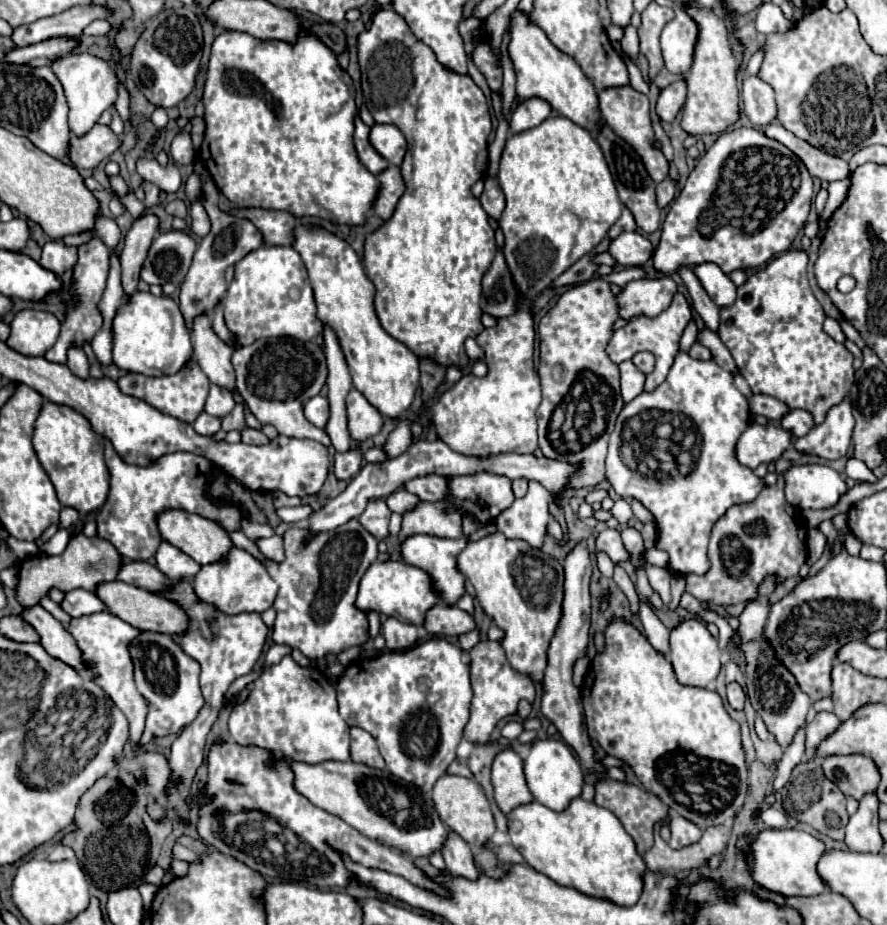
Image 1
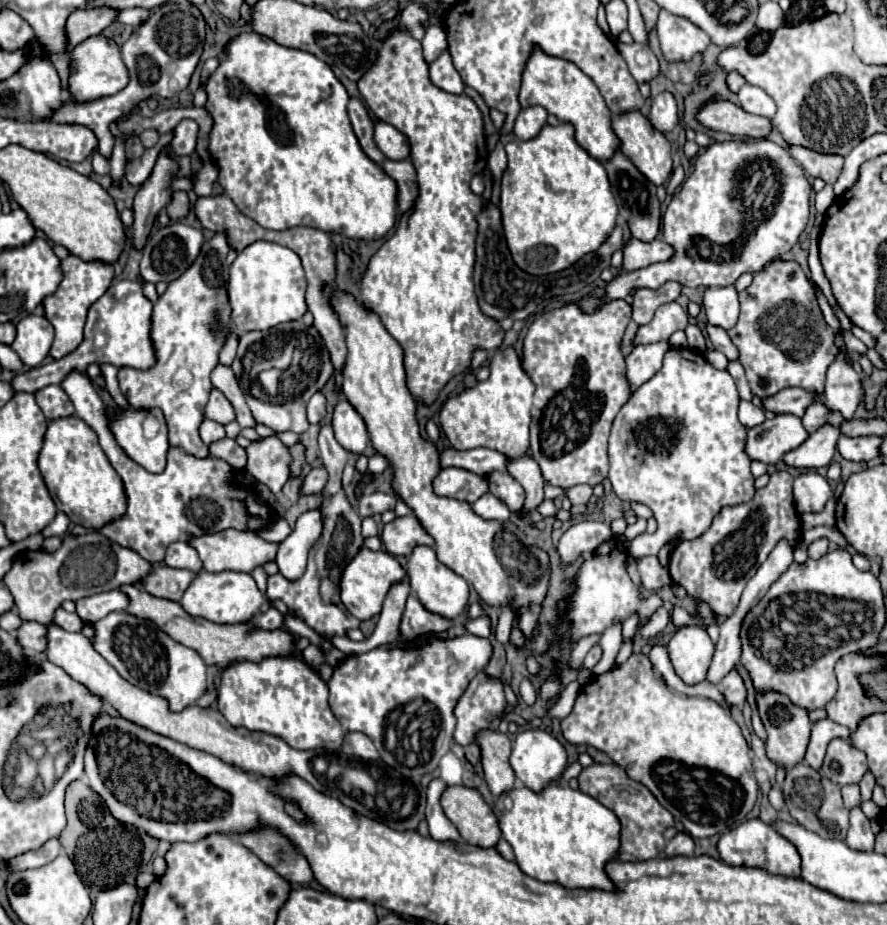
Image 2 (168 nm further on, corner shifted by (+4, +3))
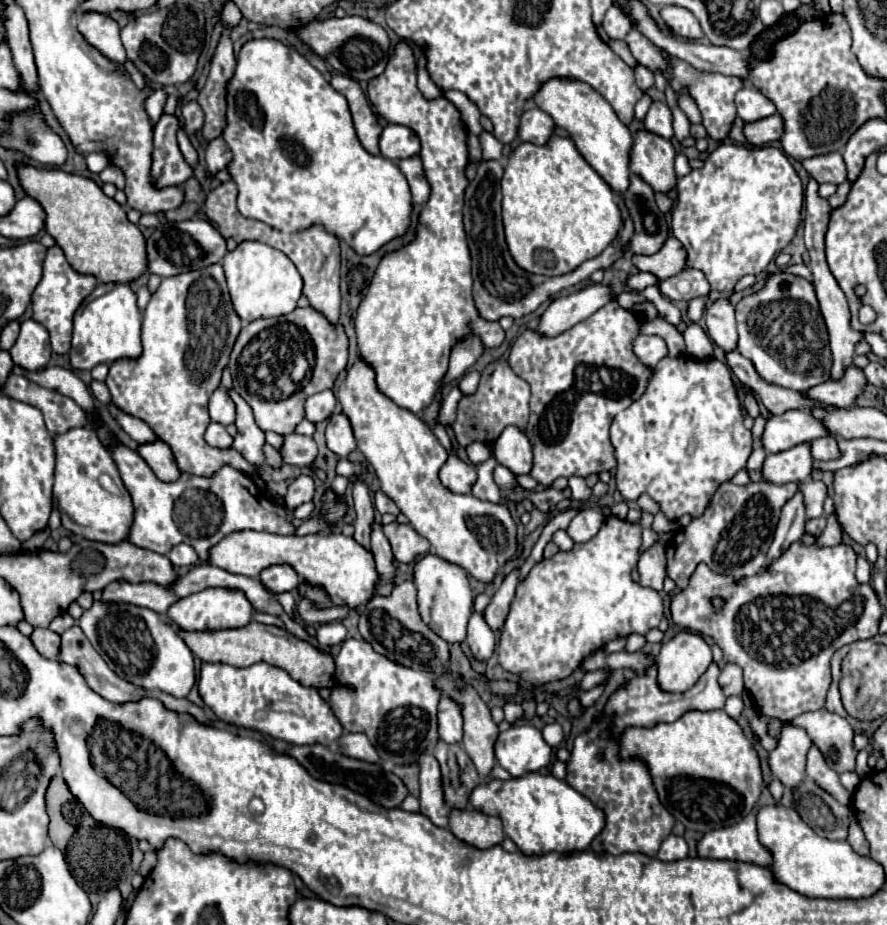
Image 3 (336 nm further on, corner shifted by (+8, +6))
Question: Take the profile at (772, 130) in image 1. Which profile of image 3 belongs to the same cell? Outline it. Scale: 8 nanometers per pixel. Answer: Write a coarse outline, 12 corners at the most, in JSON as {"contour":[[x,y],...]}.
{"contour":[[826,153],[802,161],[818,183],[846,181],[840,153]]}

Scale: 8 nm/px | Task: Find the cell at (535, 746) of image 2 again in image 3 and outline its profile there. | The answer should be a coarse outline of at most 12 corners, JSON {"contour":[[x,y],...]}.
{"contour":[[512,725],[496,741],[496,761],[514,777],[552,763],[540,729]]}

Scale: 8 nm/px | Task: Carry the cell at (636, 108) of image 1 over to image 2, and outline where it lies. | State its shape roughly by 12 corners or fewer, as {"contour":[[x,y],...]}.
{"contour":[[640,112],[614,116],[622,154],[656,186],[672,174],[670,142]]}

